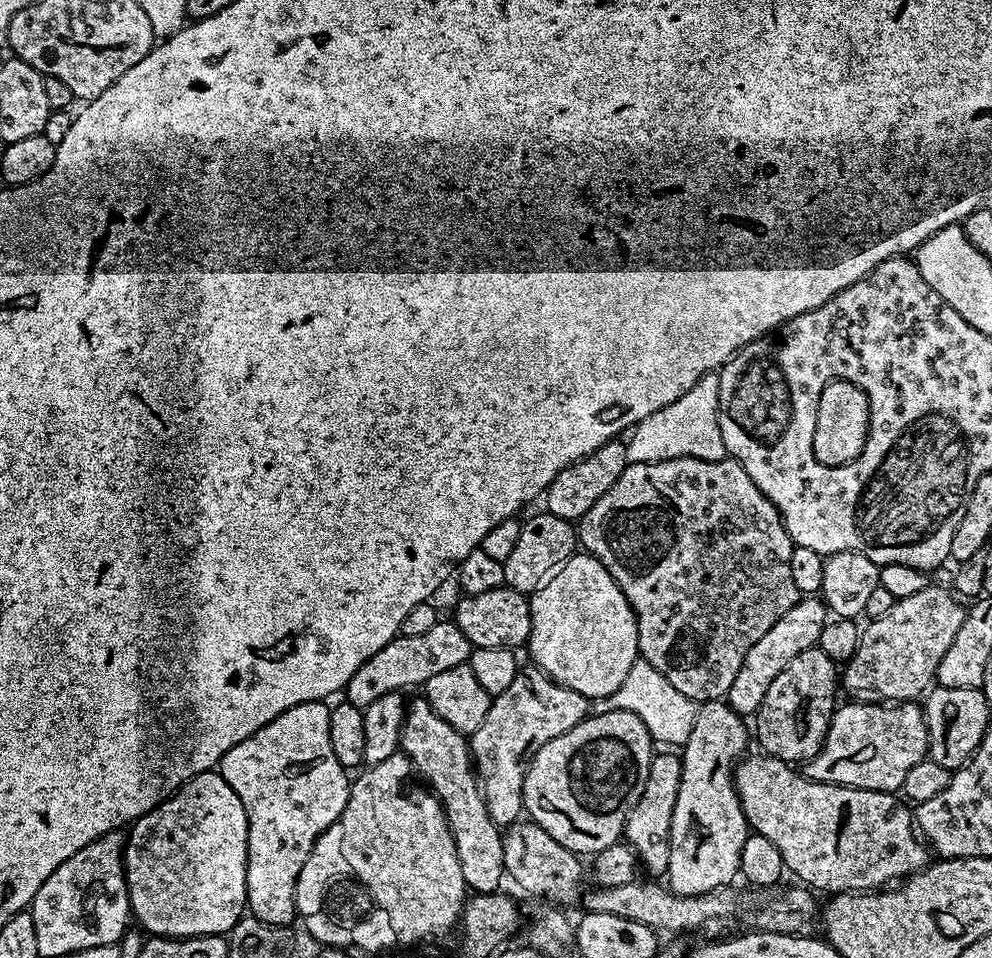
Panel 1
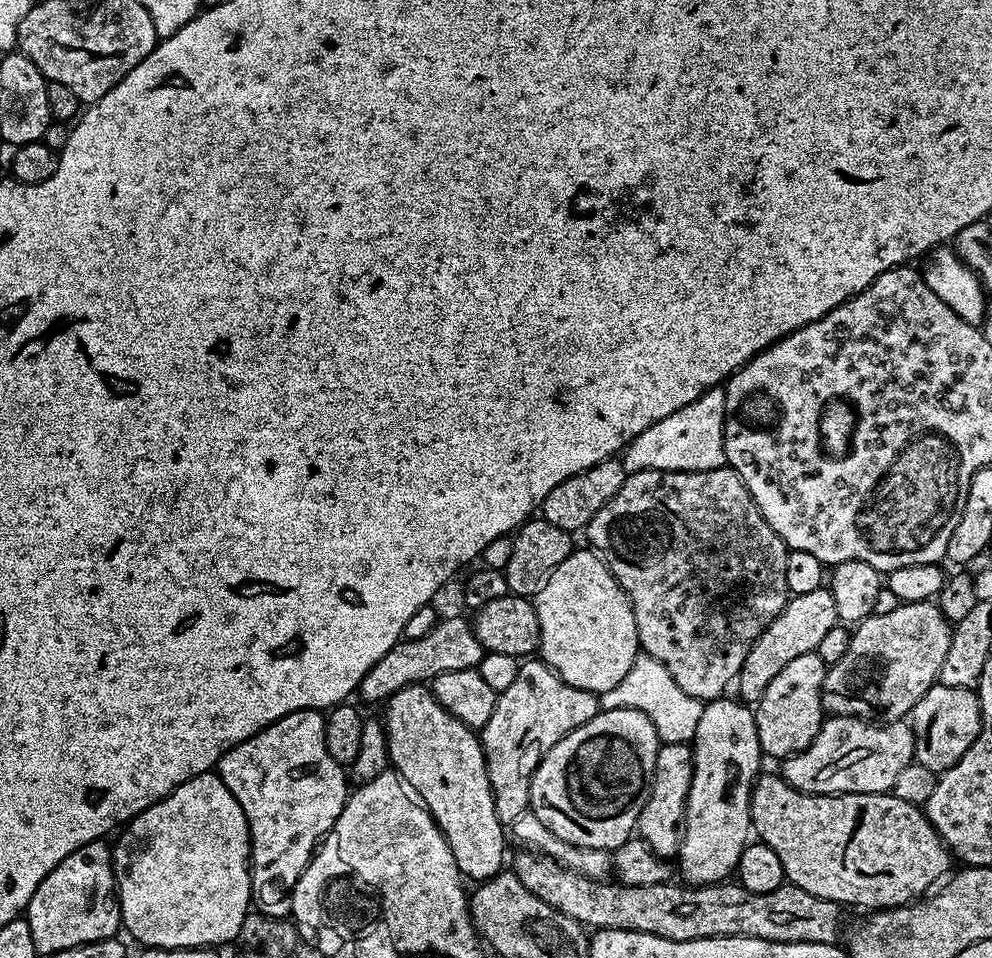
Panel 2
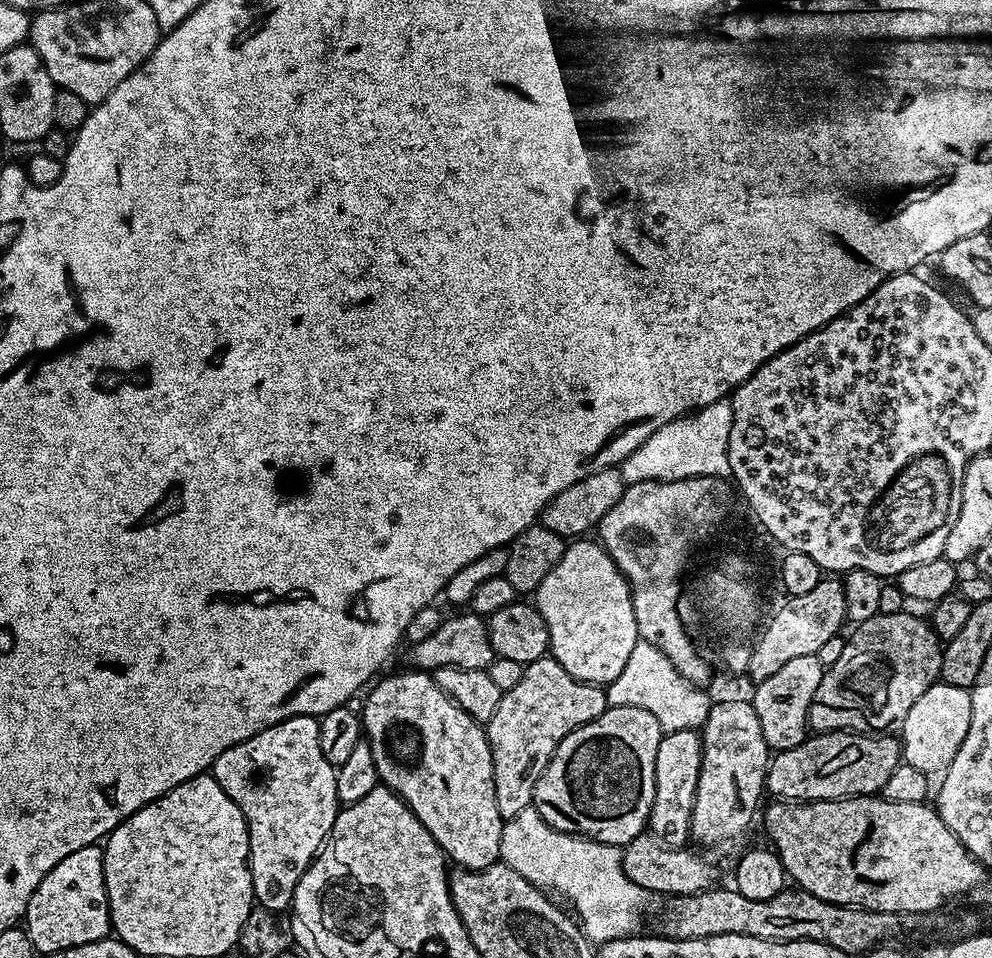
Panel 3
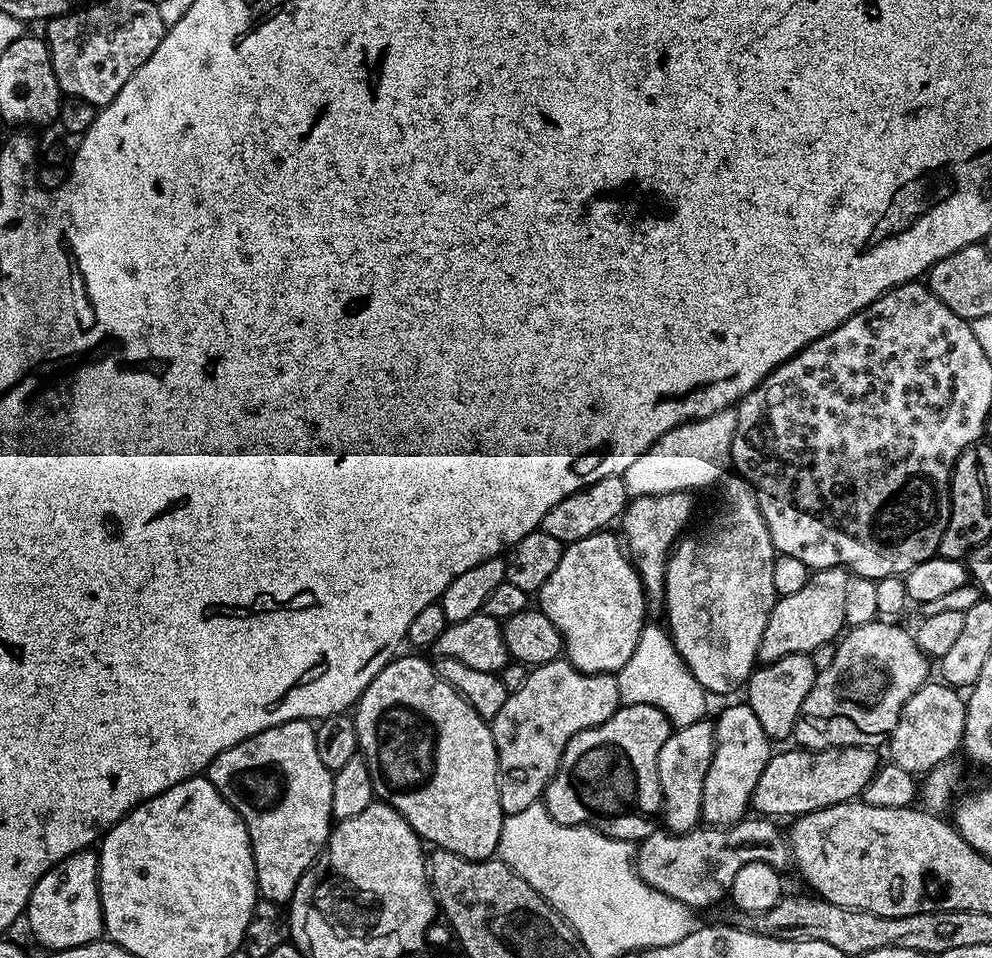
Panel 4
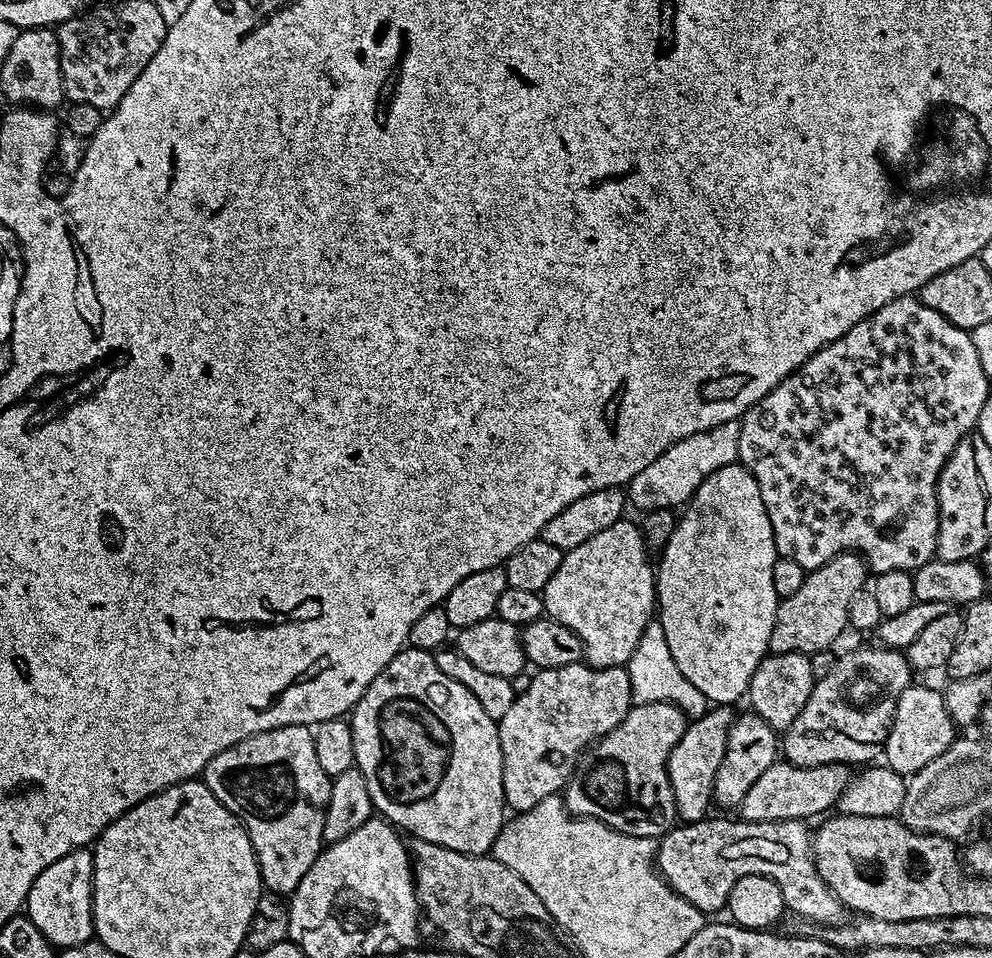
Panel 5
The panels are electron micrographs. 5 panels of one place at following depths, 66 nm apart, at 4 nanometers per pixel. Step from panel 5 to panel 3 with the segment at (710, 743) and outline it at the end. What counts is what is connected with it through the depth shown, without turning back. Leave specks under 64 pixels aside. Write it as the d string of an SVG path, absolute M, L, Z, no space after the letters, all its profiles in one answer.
M678 730L661 735L658 758L654 762L656 789L648 828L651 835L667 844L669 848L685 847L692 835L694 794L698 790L698 774L702 770L703 753L704 741L699 731Z

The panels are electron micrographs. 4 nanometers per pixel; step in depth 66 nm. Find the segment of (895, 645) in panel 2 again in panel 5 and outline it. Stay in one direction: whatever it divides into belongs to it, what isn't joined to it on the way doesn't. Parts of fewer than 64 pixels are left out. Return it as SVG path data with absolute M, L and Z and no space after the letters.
M875 647L852 648L845 656L837 655L830 674L813 683L802 714L782 736L782 756L787 763L803 768L823 764L864 766L881 755L898 698L913 683L914 669L903 651Z

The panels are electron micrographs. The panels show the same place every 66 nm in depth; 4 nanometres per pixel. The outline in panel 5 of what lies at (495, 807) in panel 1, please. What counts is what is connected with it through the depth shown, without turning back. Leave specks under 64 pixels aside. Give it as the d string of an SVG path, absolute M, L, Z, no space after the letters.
M587 662L542 668L533 675L530 690L517 696L514 706L506 710L506 715L498 721L498 742L502 746L502 786L504 803L513 813L530 810L542 798L555 796L572 779L572 773L589 746L601 740L622 718L626 718L628 709L633 707L632 691L627 667L593 668Z

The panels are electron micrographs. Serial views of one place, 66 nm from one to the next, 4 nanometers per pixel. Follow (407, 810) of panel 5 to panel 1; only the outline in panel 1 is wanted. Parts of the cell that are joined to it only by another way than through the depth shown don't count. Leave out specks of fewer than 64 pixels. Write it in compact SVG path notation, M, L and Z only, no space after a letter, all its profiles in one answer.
M417 698L413 704L411 701L407 705L399 751L407 756L419 775L420 772L424 775L423 783L444 807L444 816L456 840L456 853L465 885L476 894L497 891L500 883L506 880L502 858L504 838L501 829L490 818L484 796L480 793L469 741L461 732L454 730L454 726L442 722L427 700Z

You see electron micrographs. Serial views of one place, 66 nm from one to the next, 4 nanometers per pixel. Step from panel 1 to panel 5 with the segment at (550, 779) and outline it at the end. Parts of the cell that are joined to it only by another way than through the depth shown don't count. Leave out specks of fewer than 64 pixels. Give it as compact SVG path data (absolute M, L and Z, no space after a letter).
M666 702L638 704L628 709L626 718L610 730L601 740L597 740L583 753L577 763L572 779L562 792L562 799L568 811L574 816L587 816L590 820L600 820L606 826L627 836L651 836L659 838L666 835L677 823L674 790L668 777L670 750L678 746L678 740L687 730L689 721L682 710Z

